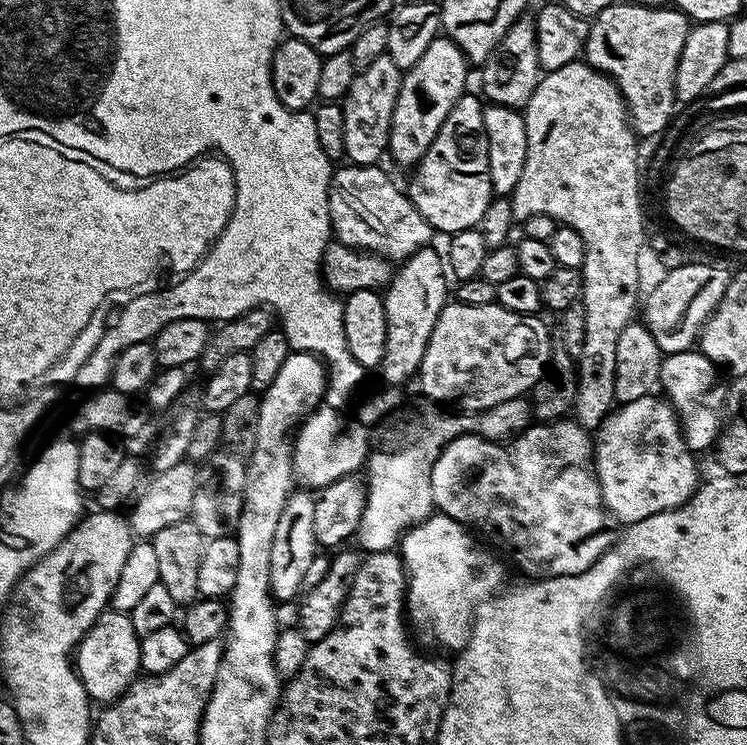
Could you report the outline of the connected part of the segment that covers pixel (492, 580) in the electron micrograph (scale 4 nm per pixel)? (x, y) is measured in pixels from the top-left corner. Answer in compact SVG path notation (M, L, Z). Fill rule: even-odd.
M433 514L416 527L409 528L398 545L407 576L406 610L413 627L417 627L417 630L414 630L415 635L432 639L440 648L459 650L466 647L472 633L472 621L476 618L477 607L485 604L505 587L504 568L496 561L497 553L487 552L482 545L476 544L475 539L477 540L477 537L454 518Z

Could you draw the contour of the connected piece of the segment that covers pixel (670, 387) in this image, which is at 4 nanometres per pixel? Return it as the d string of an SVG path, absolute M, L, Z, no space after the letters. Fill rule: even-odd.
M699 350L669 352L661 359L659 391L680 417L684 440L693 453L701 454L707 448L709 451L720 439L722 421L726 416L726 380L724 384L723 378L721 369Z

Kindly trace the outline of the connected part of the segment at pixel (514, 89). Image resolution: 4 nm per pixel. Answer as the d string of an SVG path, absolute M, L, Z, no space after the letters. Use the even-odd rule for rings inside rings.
M521 15L520 19L513 22L510 30L506 30L502 42L498 42L498 46L490 54L490 58L484 60L479 72L480 84L484 87L482 96L488 104L517 110L528 105L530 94L534 94L542 75L536 45L536 21L531 15Z

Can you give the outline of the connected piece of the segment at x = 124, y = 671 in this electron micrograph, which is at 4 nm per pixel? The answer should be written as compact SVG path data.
M105 610L77 646L74 663L76 673L88 692L89 701L111 702L119 698L140 672L140 635L134 630L131 615Z

